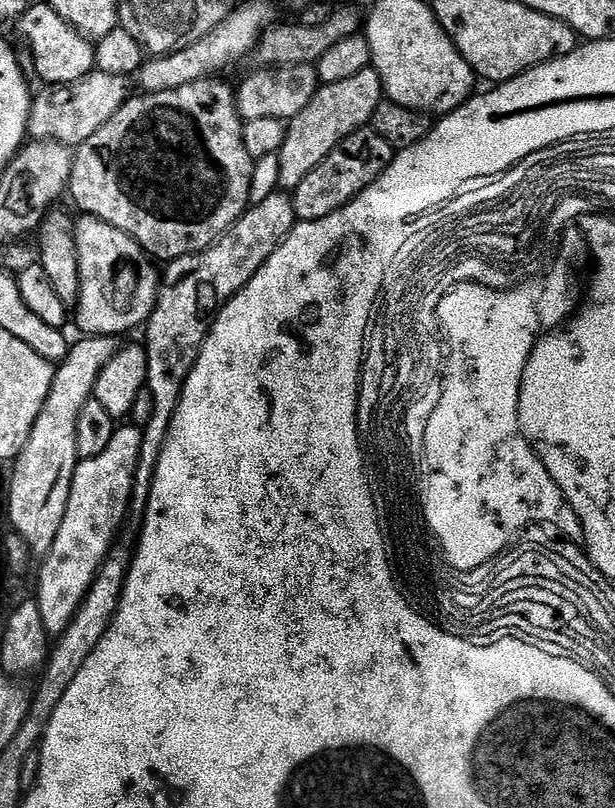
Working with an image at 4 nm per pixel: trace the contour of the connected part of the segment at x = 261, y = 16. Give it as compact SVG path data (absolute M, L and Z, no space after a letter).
M241 3L228 17L206 38L194 42L189 48L173 52L171 56L152 58L145 63L138 73L138 81L145 93L161 92L178 86L192 84L195 80L211 77L219 68L240 60L248 51L255 49L261 41L265 29L273 23L272 8L268 4Z

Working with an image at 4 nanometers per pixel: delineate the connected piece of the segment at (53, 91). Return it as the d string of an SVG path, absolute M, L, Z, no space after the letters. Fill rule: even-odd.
M93 70L72 84L41 87L39 92L46 96L48 142L52 142L52 134L98 134L98 130L102 130L102 126L106 126L106 122L110 122L110 118L114 118L114 114L118 114L118 110L130 99L128 84L129 81L123 76ZM92 80L100 80L100 88L92 90Z

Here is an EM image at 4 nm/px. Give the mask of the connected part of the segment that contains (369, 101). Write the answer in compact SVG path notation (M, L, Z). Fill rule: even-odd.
M371 66L362 70L362 74L354 74L354 78L346 78L346 82L317 88L312 101L287 125L288 136L278 153L280 188L295 191L310 170L318 167L353 130L361 127L360 119L371 121L375 117L384 99L384 84Z

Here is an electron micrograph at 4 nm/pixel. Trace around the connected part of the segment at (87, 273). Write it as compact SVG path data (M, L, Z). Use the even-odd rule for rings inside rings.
M85 215L76 220L74 235L77 266L80 271L80 299L76 324L85 337L120 338L131 328L147 325L156 305L158 272L152 269L149 253L132 236L95 217Z

